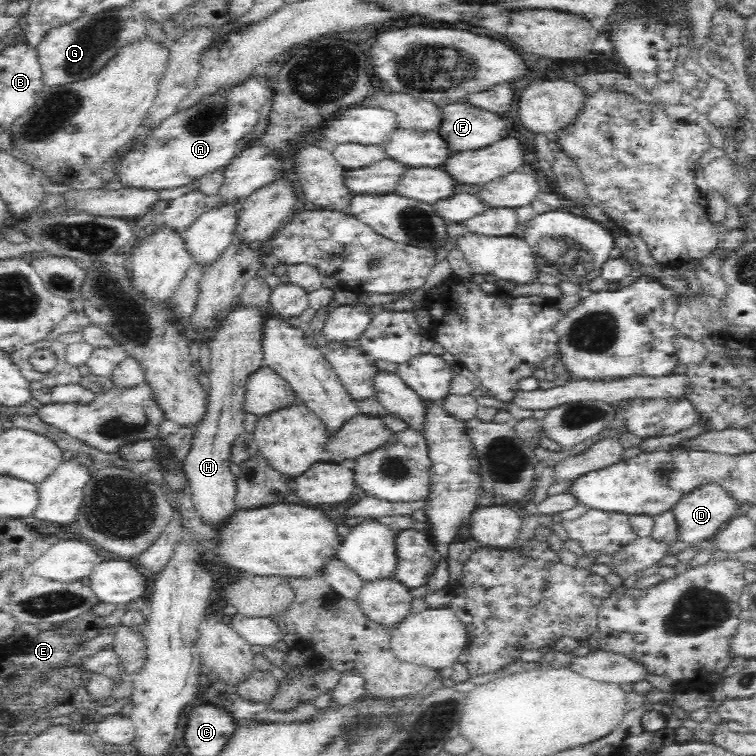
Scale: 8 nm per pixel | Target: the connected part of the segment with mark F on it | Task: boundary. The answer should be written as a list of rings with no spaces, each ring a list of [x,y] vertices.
[[[452,101],[448,105],[441,106],[441,115],[438,135],[446,142],[450,153],[480,150],[509,137],[506,120],[502,120],[494,112]]]

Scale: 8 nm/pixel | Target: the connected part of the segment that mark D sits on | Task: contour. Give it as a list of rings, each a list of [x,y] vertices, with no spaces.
[[[706,482],[687,492],[672,510],[680,527],[680,541],[700,543],[710,541],[722,526],[737,516],[740,513],[740,504],[723,484]]]

